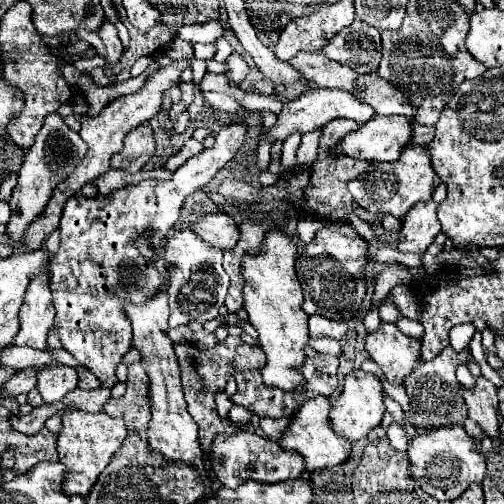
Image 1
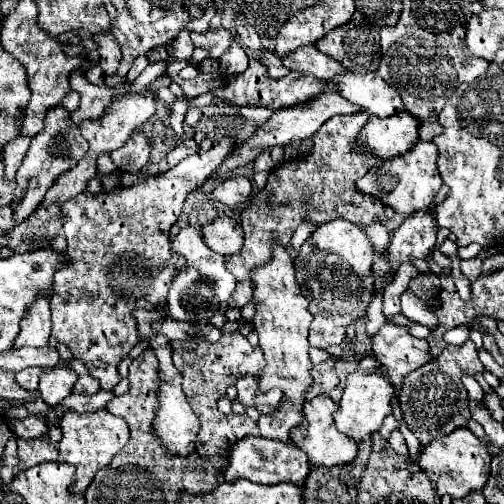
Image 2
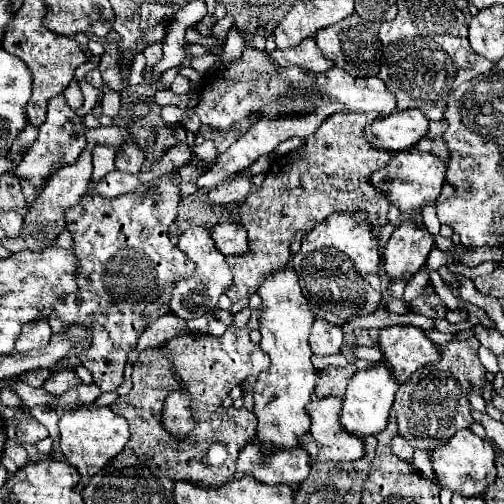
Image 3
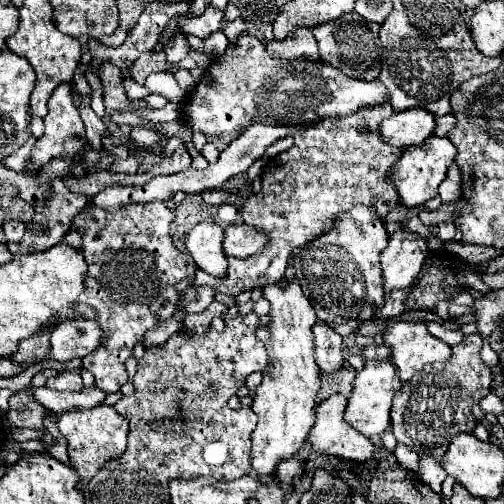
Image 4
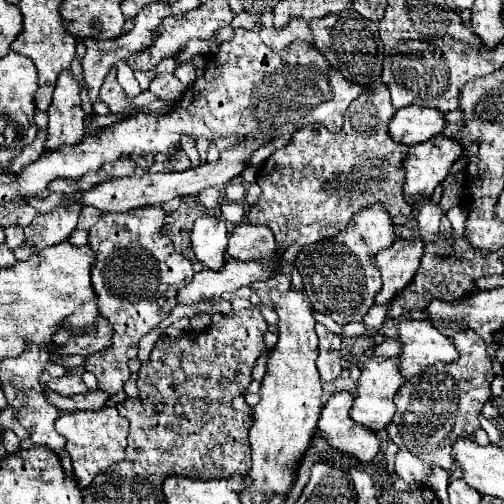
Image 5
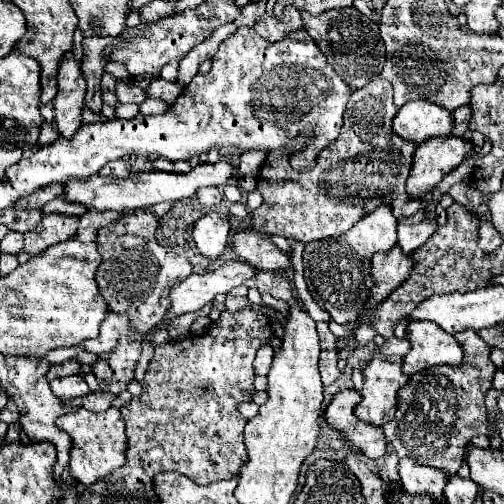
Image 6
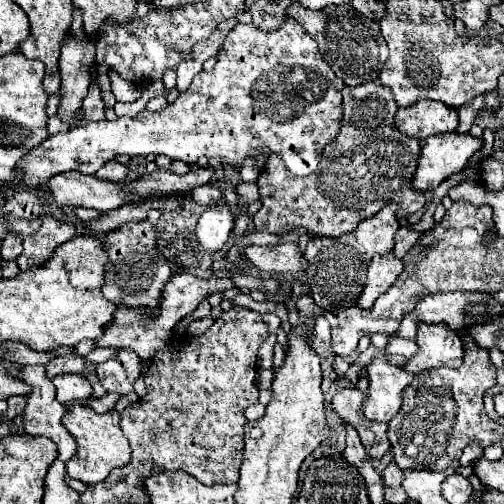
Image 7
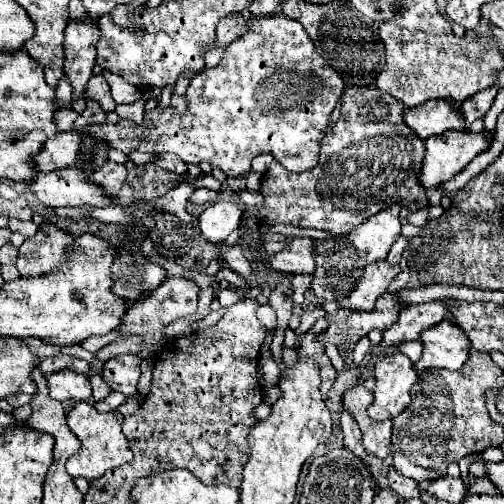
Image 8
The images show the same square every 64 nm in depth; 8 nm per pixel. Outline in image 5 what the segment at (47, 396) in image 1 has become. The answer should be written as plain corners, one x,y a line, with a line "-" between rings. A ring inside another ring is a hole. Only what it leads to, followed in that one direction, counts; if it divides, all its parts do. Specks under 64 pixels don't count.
66,374
62,378
54,378
48,382
48,388
62,394
62,396
74,396
74,394
86,394
88,388
82,382
78,374

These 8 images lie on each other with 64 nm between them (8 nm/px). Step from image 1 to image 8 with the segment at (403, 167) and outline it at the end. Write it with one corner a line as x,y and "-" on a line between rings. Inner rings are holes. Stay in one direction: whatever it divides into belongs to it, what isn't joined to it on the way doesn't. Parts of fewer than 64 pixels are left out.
450,130
426,140
426,156
420,174
420,182
426,188
440,186
462,172
474,156
488,150
492,142
490,132
458,132

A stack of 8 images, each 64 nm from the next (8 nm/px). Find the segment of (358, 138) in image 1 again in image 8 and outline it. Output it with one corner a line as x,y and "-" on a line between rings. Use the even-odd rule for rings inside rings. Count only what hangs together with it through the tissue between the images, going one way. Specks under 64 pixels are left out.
428,100
404,112
404,122
422,138
444,134
448,130
466,130
460,104
452,100

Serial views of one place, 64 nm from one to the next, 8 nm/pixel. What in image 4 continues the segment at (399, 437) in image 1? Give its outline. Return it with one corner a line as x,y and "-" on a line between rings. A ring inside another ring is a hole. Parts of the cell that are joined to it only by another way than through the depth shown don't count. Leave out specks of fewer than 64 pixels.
398,444
398,446
396,446
394,456
396,456
396,460
398,460
398,464
400,464
402,468
406,468
406,470
410,470
410,472
416,472
416,470
418,470
418,456
416,456
416,452
404,448
404,444

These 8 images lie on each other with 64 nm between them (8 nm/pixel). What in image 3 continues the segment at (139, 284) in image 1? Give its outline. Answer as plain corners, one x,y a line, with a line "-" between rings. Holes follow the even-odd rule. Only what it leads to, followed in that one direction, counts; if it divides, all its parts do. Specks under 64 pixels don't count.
172,176
154,178
148,186
142,186
136,192
122,194
112,200
96,194
86,194
84,200
76,204
76,208
68,208
66,216
68,230
74,236
72,252
80,260
80,268
76,274
80,288
76,294
66,296
64,300
60,300
60,304
54,306
54,312
48,322
52,326
52,332
62,332
64,326
72,322
86,324
88,328
92,328
94,344
88,352
80,354
80,360
92,372
94,382
102,392
112,392
122,384
128,352
136,346
140,334
148,328
150,322
170,314
170,298
174,286
186,276
190,278
194,274
192,260
188,260
188,256
184,256
184,252
176,248
168,238
168,228
176,218
176,206
180,202
178,186
172,184
-
148,186
158,188
156,196
146,196

